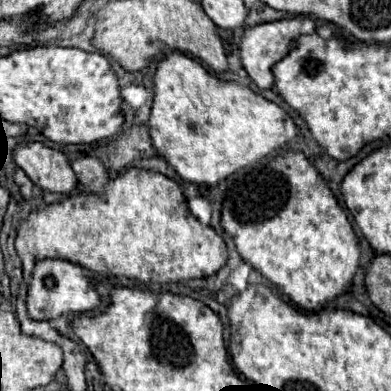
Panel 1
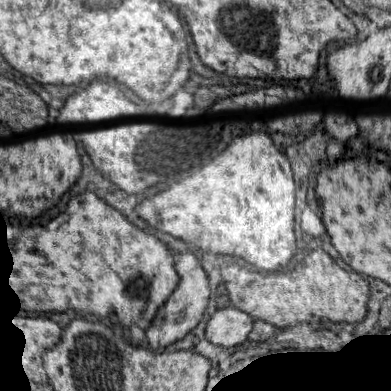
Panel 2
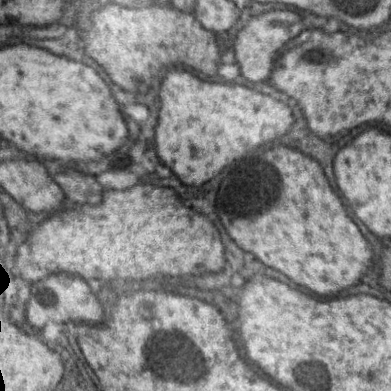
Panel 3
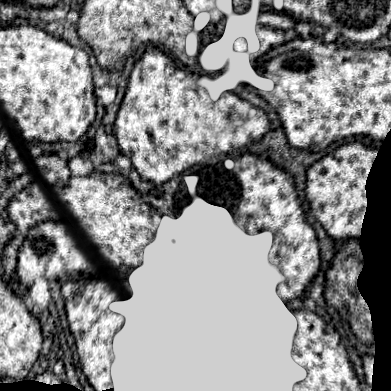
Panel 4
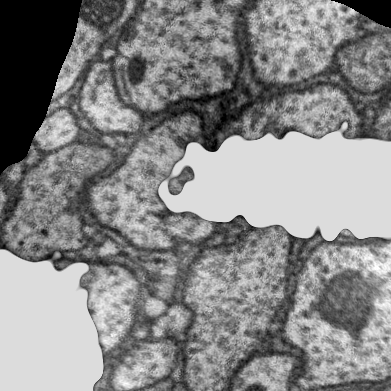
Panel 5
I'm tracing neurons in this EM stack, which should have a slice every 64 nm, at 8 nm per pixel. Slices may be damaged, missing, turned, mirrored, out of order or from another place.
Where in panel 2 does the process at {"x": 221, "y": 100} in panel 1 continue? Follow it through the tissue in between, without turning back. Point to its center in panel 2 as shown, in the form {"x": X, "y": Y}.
{"x": 247, "y": 201}

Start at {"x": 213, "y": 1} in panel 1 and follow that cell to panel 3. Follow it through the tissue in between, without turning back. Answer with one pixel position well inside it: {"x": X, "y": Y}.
{"x": 217, "y": 14}

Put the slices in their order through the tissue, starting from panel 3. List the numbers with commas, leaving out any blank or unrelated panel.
3, 4, 5, 2, 1

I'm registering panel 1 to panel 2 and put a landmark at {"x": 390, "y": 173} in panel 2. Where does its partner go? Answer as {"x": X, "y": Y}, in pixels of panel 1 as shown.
{"x": 46, "y": 133}

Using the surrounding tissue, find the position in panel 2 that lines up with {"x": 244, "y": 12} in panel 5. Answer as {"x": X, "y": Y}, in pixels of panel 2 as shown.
{"x": 31, "y": 219}

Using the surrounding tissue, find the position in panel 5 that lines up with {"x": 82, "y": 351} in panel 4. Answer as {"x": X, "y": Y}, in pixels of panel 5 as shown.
{"x": 361, "y": 375}

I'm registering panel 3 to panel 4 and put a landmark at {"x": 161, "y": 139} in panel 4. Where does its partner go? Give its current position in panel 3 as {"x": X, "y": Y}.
{"x": 200, "y": 145}

